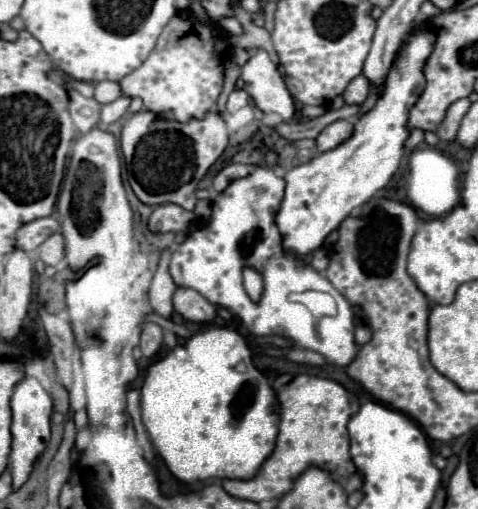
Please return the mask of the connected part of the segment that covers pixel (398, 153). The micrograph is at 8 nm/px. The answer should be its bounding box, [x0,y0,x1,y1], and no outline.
[277,22,437,256]

